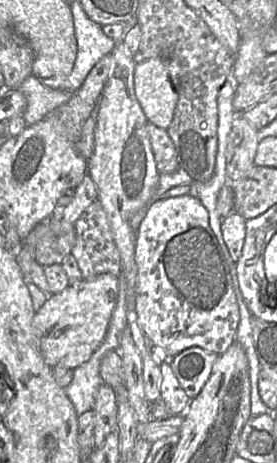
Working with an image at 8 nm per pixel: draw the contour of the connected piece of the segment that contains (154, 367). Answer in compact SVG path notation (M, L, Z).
M121 23L106 24L102 26L103 32L114 40L115 46L111 52L112 69L106 81L101 97L98 101L97 122L94 132L95 146L92 156L87 162L87 173L93 179L97 191L98 200L107 215L115 244L119 250L121 258L121 271L127 282L127 320L134 343L142 358L143 380L146 398L152 403L160 397L161 391L161 362L170 360L164 358L157 351L144 335L137 322L136 313L136 283L138 276L138 267L135 259L137 232L130 225L130 218L137 211L146 206L152 199L156 186L158 184L160 173L157 170L154 154L151 148L150 138L147 130L148 120L137 100L134 89L134 70L136 63L134 55L130 55L123 45L124 28Z

